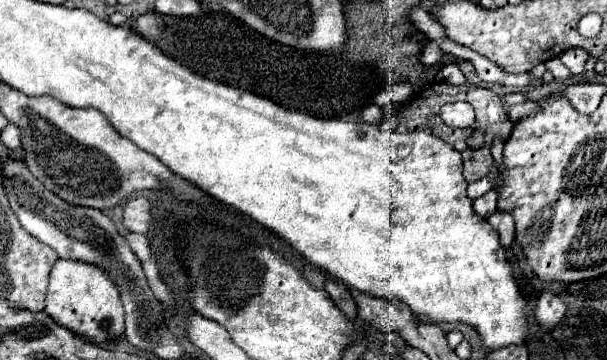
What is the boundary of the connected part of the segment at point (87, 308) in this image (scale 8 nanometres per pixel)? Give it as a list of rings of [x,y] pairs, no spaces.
[[[58,258],[50,270],[50,286],[46,292],[46,314],[50,314],[60,326],[92,338],[96,342],[116,340],[124,332],[124,308],[116,282],[96,264],[82,260]]]

